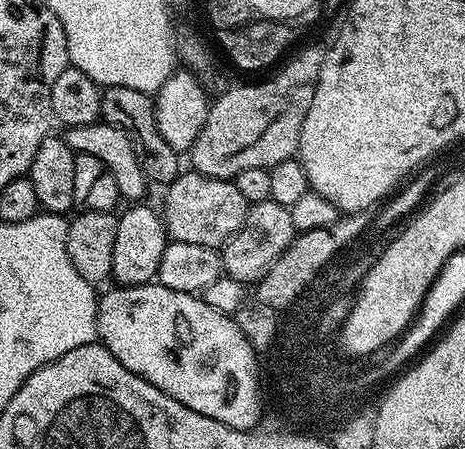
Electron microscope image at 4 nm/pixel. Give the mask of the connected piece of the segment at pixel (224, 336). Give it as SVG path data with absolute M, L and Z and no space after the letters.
M149 283L147 285L121 285L112 287L108 294L99 298L96 306L96 332L102 344L109 349L134 375L146 379L158 391L170 395L170 399L178 399L182 407L190 407L190 411L198 411L198 415L206 415L210 419L218 419L218 423L226 423L226 427L234 427L245 431L252 431L257 428L260 421L260 367L261 362L258 360L256 348L248 341L248 337L239 327L235 316L218 311L210 307L210 303L204 301L203 296L195 293L183 293L182 291L170 291L170 287L159 283Z

